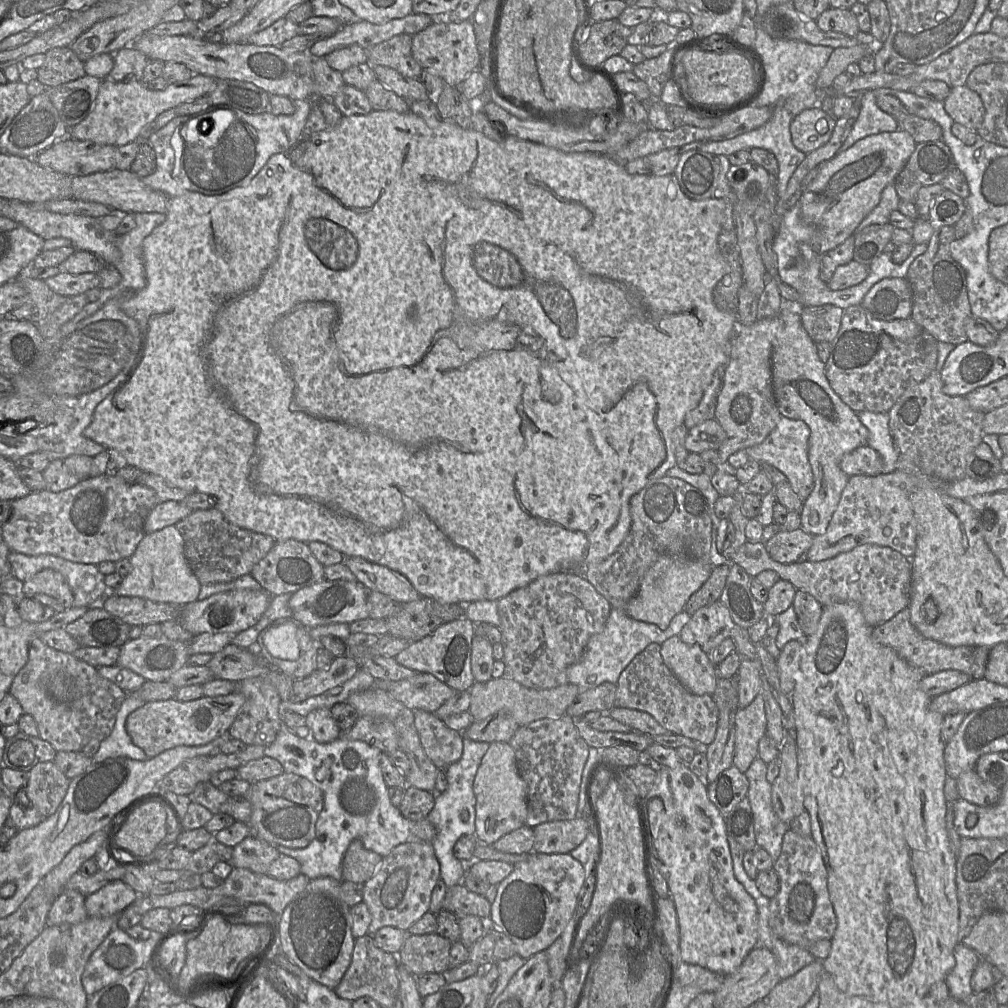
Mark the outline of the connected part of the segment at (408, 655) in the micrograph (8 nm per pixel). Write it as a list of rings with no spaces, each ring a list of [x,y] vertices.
[[[462,617],[437,627],[426,637],[410,643],[402,650],[395,660],[401,666],[416,672],[429,673],[447,686],[462,692],[469,690],[475,680],[471,671],[472,638],[475,624],[466,617]]]

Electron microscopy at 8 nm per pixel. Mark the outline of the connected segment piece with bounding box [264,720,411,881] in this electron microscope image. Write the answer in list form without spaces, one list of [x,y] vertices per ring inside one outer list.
[[[282,720],[276,739],[265,747],[264,756],[279,761],[284,772],[305,777],[323,792],[323,809],[315,825],[315,838],[309,845],[298,849],[275,846],[281,854],[296,859],[301,865],[301,873],[310,879],[330,877],[337,881],[343,881],[342,859],[354,839],[360,839],[366,849],[381,855],[381,857],[387,856],[396,846],[411,839],[411,822],[389,799],[388,786],[380,769],[381,755],[382,751],[376,747],[360,740],[348,740],[342,736],[326,744],[320,744],[312,738],[299,738]]]

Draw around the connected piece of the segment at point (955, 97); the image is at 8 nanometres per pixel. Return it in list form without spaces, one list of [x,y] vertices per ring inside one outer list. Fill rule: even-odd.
[[[966,85],[951,88],[943,101],[944,109],[954,122],[977,130],[984,119],[984,105],[978,93]]]

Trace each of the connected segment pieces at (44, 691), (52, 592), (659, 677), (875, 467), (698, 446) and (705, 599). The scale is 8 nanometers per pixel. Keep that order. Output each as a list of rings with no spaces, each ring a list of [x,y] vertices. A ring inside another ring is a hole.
[[[34,637],[29,644],[28,661],[17,673],[11,684],[9,693],[17,699],[24,713],[31,715],[39,731],[39,737],[49,742],[58,751],[80,752],[93,757],[100,747],[100,743],[113,731],[117,713],[128,693],[112,681],[102,677],[98,668],[76,658],[71,653],[58,651],[46,645],[42,639]],[[64,674],[69,676],[80,690],[80,698],[74,702],[59,701],[48,691],[48,684],[52,677]]]
[[[46,568],[23,582],[26,597],[33,598],[36,594],[46,594],[58,599],[66,609],[72,608],[74,594],[63,575],[53,569]]]
[[[649,644],[622,671],[617,682],[614,706],[646,712],[674,734],[704,745],[711,744],[718,727],[718,706],[710,695],[689,692],[665,665],[660,651],[661,645]]]
[[[868,445],[858,447],[844,455],[840,461],[840,468],[849,477],[855,475],[876,476],[884,473],[883,460]]]
[[[707,419],[688,430],[685,447],[689,452],[702,453],[718,450],[726,438],[722,426],[715,419]]]
[[[727,565],[713,567],[709,578],[703,586],[689,598],[684,610],[688,614],[693,615],[700,608],[719,601],[728,574],[729,566]]]

